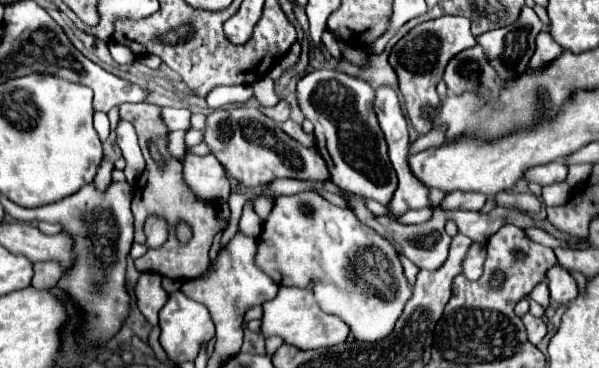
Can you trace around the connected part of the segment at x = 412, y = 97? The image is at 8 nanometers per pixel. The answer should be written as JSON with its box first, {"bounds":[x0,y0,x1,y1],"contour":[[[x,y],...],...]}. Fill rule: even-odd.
{"bounds":[389,17,475,133],"contour":[[[439,17],[433,21],[425,21],[417,27],[413,27],[403,39],[397,41],[397,45],[391,49],[389,63],[395,69],[399,77],[399,91],[405,99],[405,109],[411,125],[417,129],[417,133],[427,133],[431,129],[431,121],[423,115],[425,105],[439,105],[439,95],[435,91],[437,83],[443,79],[443,71],[453,55],[463,51],[465,47],[475,45],[475,37],[471,35],[471,23],[463,17]]]}

